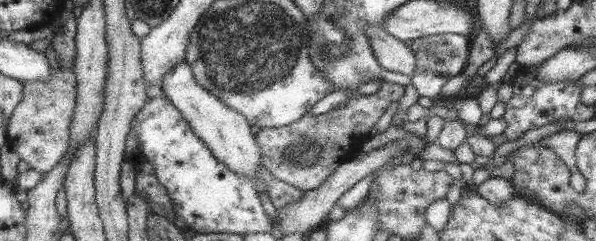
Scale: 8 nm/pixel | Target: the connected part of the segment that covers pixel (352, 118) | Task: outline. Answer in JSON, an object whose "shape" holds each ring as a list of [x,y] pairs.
{"shape":[[[381,80],[380,88],[377,92],[370,95],[359,95],[352,97],[345,105],[332,109],[329,112],[320,115],[306,113],[300,120],[280,128],[264,128],[256,134],[257,145],[261,152],[261,164],[269,170],[270,174],[298,188],[298,190],[309,191],[316,190],[329,176],[337,170],[341,164],[348,163],[359,152],[361,152],[361,144],[370,138],[368,132],[372,130],[372,126],[386,114],[386,109],[392,102],[396,102],[402,98],[405,87],[397,84]]]}

